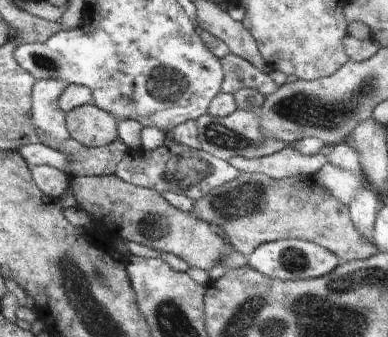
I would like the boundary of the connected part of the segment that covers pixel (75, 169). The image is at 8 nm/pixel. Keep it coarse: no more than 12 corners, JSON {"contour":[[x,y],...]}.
{"contour":[[119,138],[97,148],[69,139],[54,149],[74,176],[115,173],[129,147]]}

